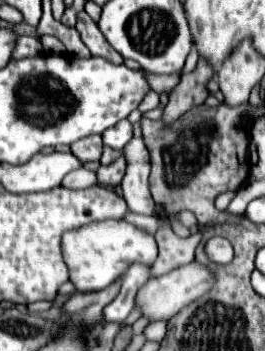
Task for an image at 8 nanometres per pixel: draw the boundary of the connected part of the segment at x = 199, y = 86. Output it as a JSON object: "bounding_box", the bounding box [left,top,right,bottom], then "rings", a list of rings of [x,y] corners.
{"bounding_box":[163,57,215,125],"rings":[[[199,57],[195,71],[183,73],[181,83],[171,91],[169,103],[163,113],[163,123],[171,125],[175,119],[179,119],[185,111],[189,111],[195,105],[201,105],[209,91],[207,91],[207,81],[215,75],[211,65],[207,63],[205,57]]]}

